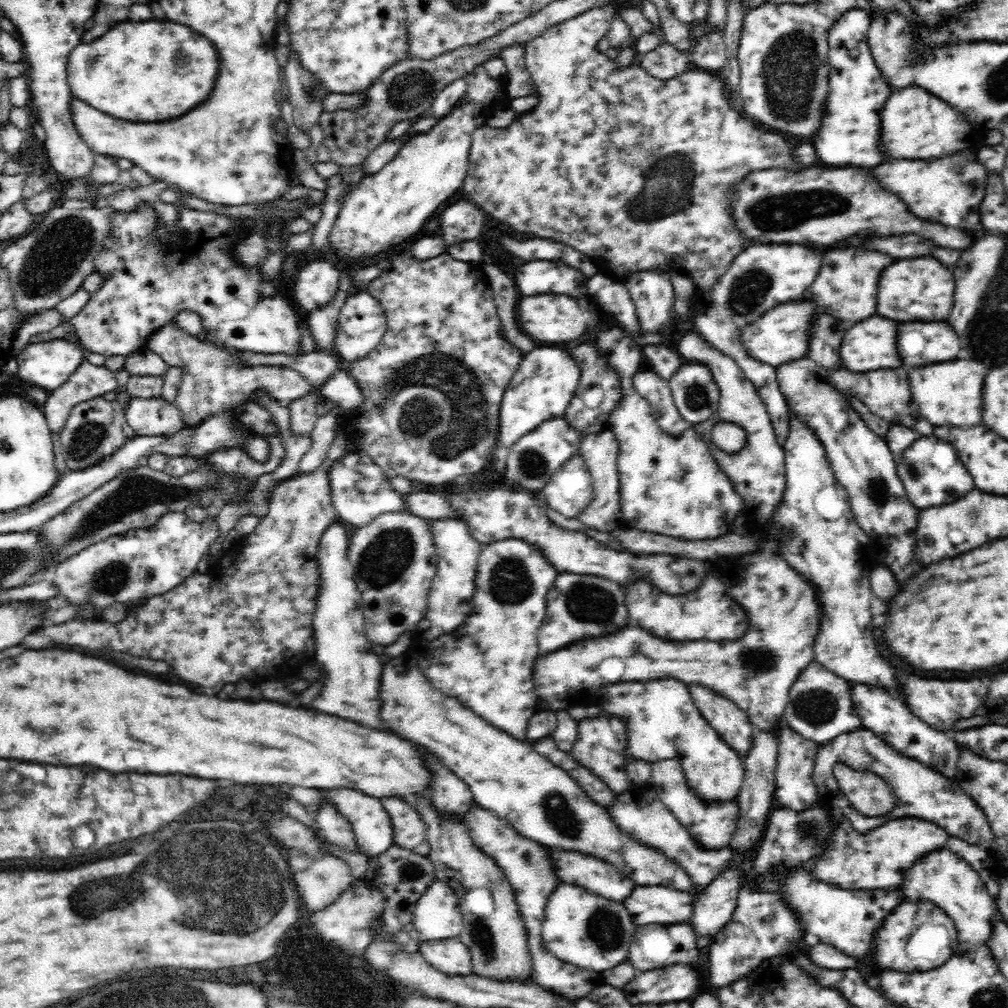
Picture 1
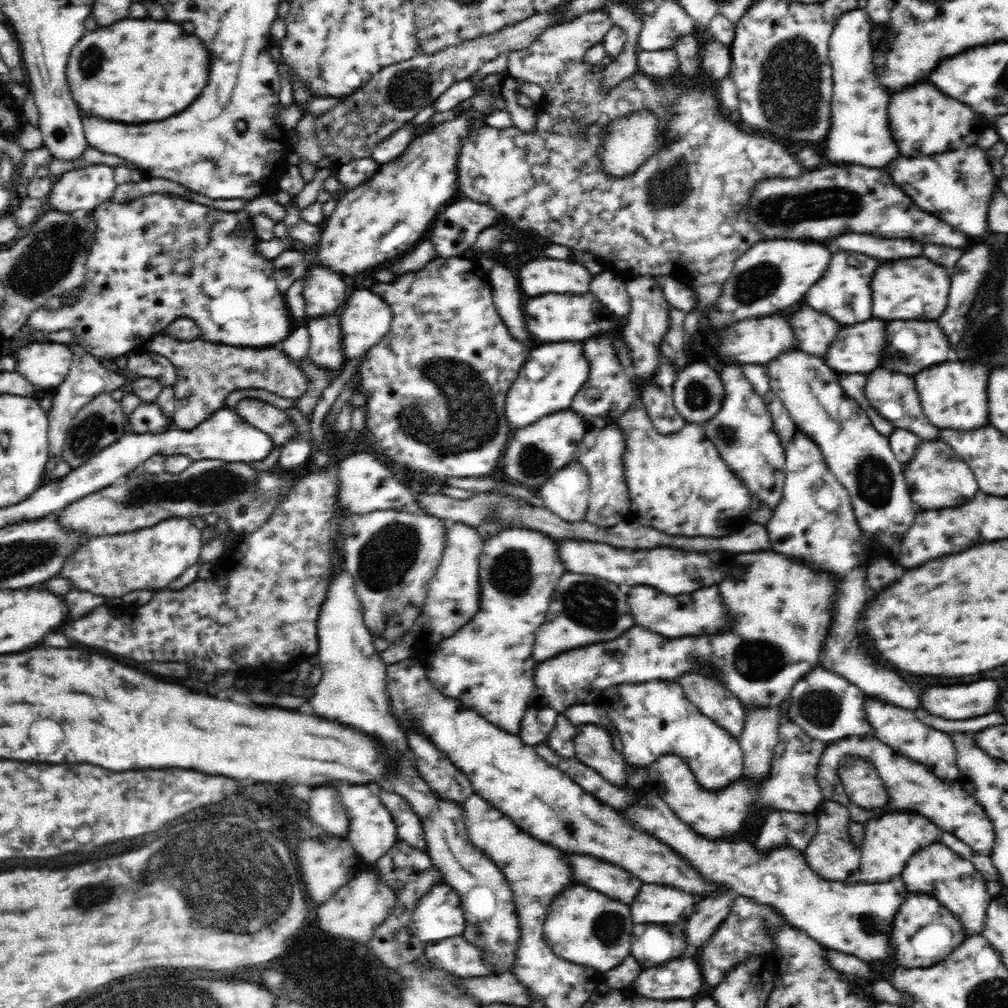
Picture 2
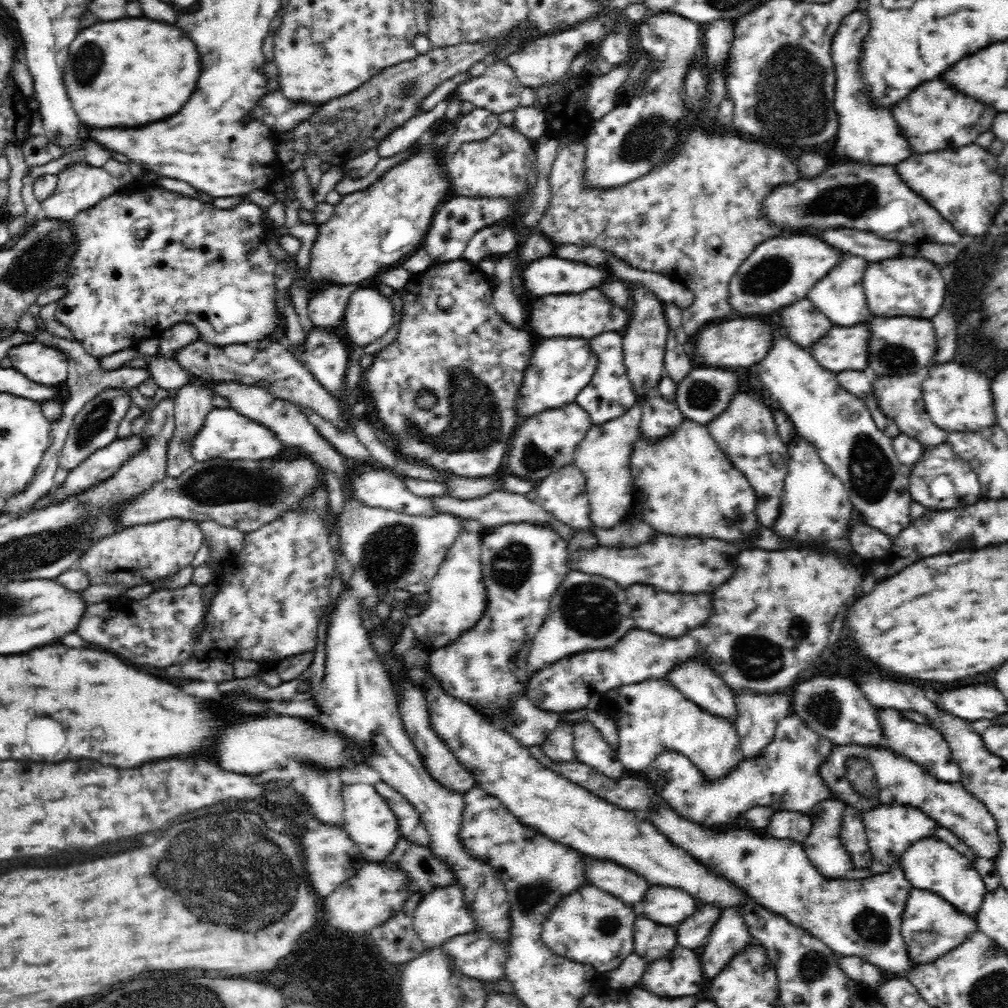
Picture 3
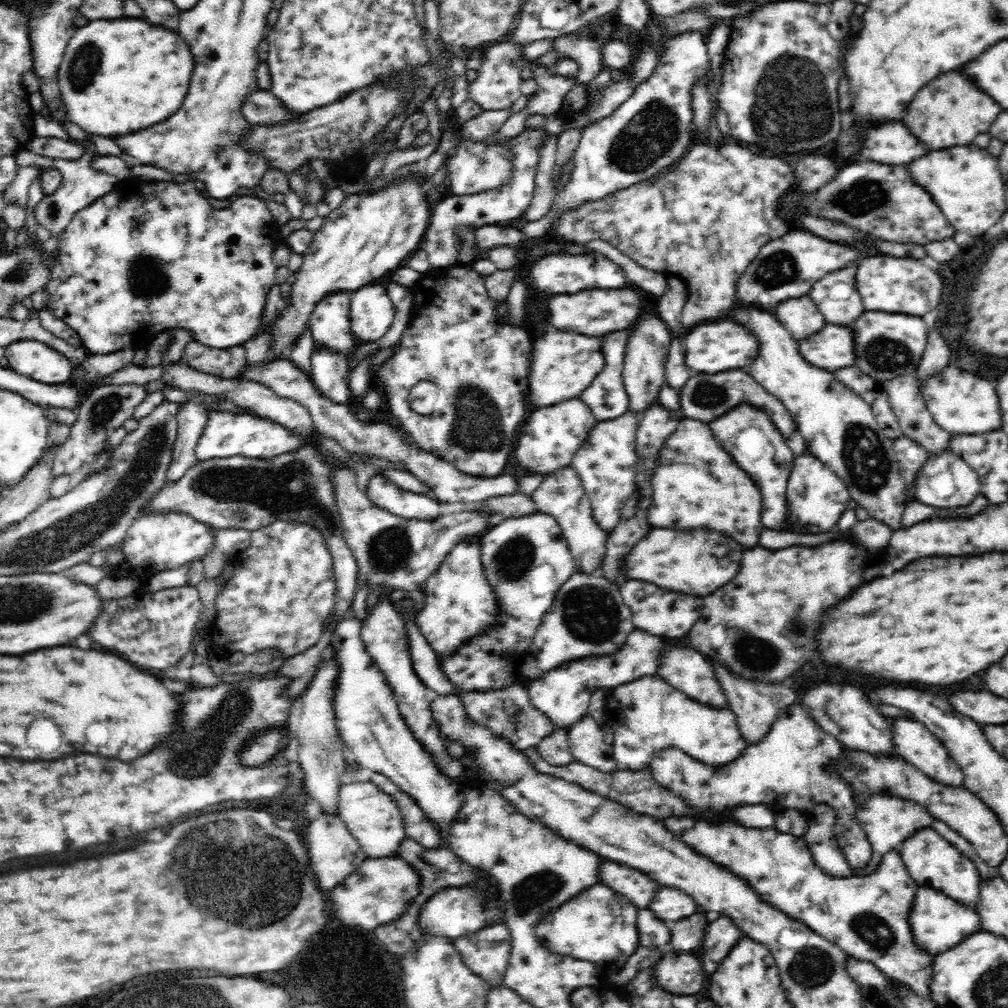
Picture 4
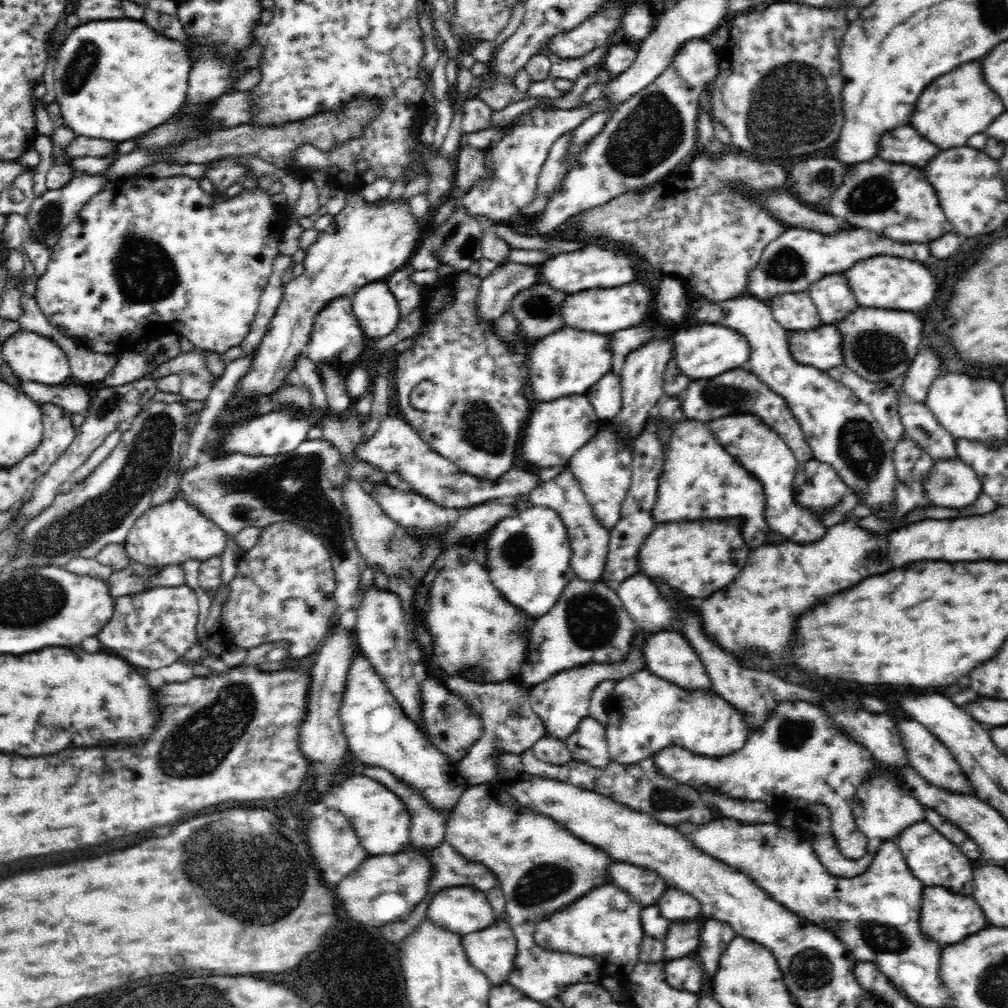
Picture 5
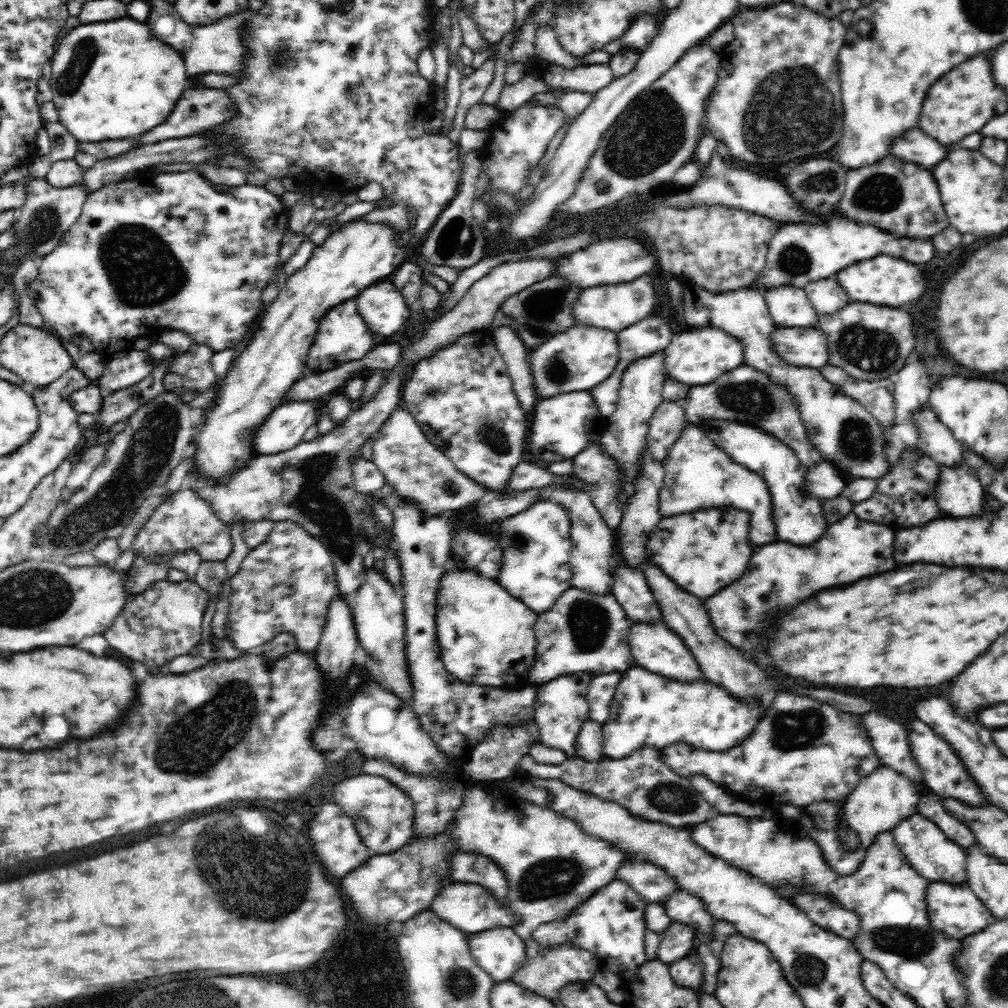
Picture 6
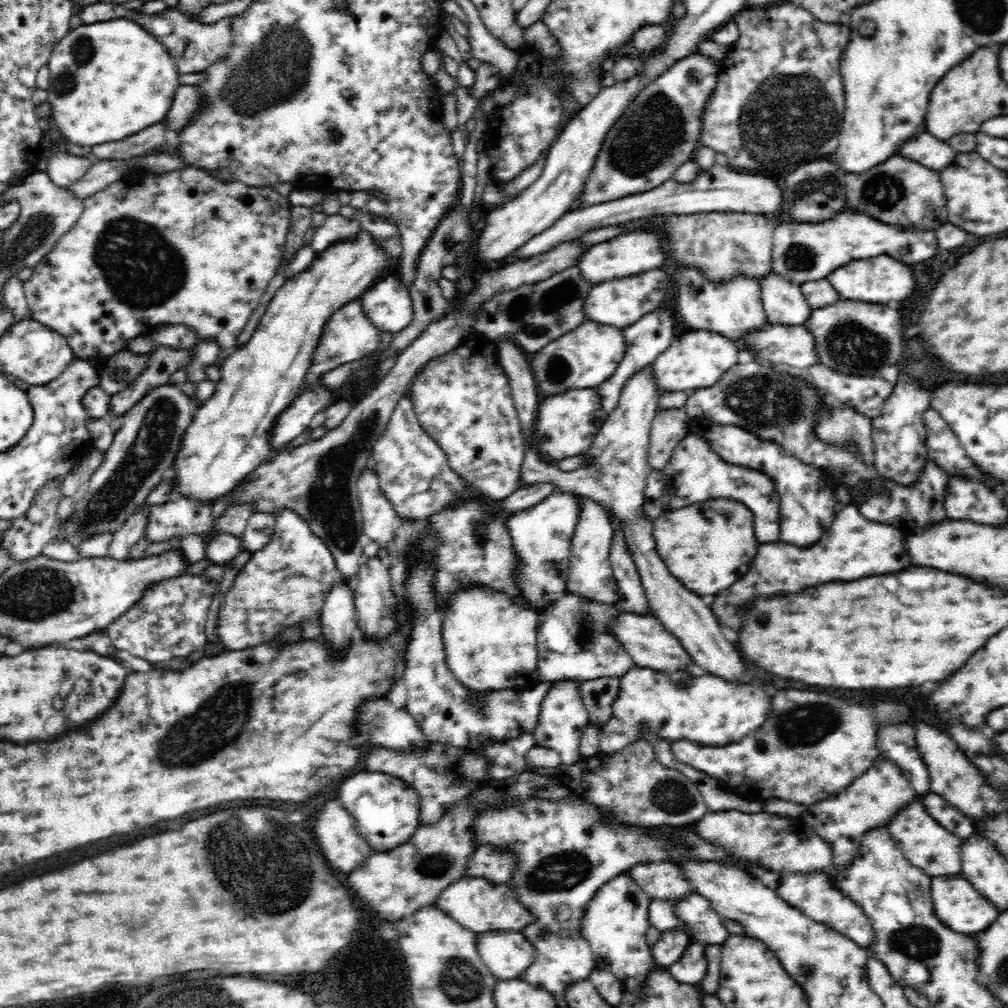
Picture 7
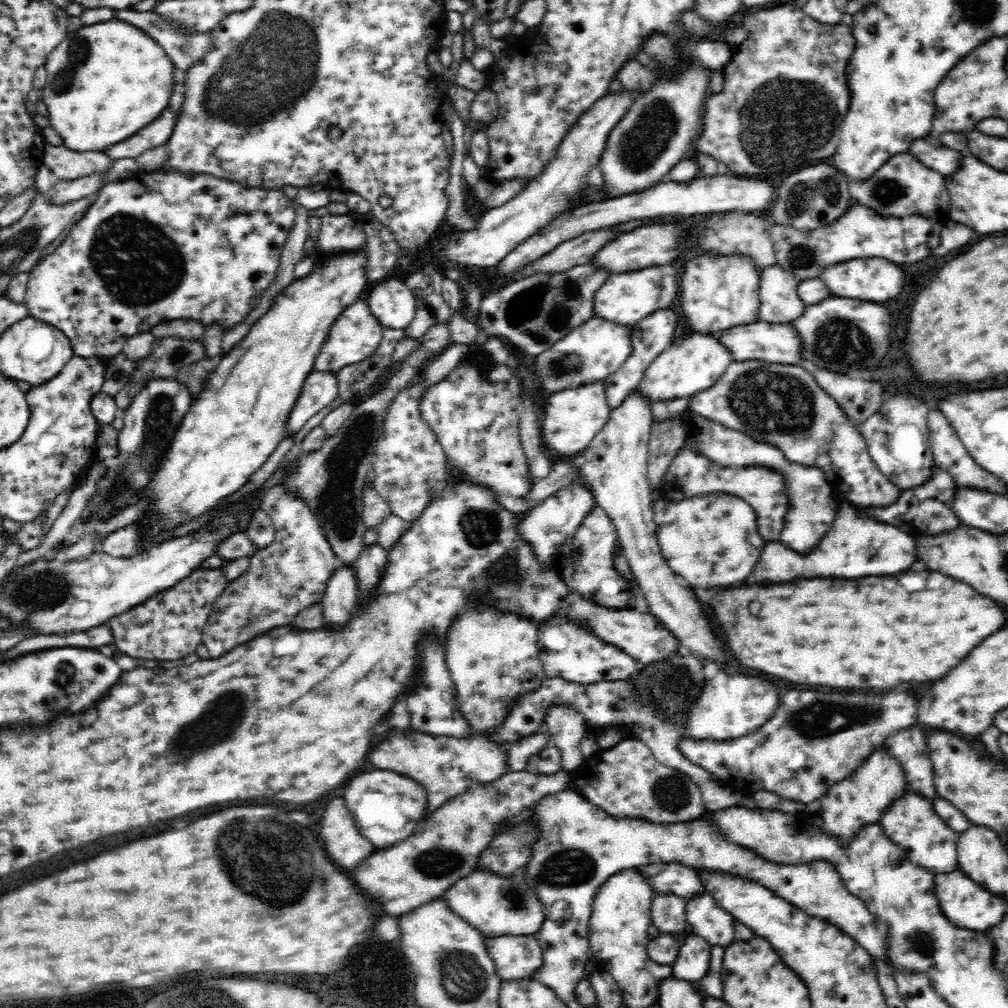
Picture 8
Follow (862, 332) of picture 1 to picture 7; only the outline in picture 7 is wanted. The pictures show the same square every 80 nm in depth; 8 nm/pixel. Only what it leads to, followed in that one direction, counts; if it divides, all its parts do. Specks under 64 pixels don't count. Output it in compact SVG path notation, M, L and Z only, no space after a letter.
M766 323L759 331L746 335L745 344L755 348L765 360L796 371L819 363L814 335L805 325L786 326Z

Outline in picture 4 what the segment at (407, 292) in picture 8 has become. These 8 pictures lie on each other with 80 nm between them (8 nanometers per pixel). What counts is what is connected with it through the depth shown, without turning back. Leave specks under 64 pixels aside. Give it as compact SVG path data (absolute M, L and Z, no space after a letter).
M364 285L351 294L350 330L360 342L382 338L394 322L394 303L382 285Z

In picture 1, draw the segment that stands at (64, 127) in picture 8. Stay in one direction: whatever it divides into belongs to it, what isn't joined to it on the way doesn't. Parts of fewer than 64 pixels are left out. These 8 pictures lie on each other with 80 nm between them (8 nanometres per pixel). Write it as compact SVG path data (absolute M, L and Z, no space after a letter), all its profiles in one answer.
M122 21L93 43L80 43L66 62L71 95L100 112L135 123L164 122L194 110L212 96L219 54L204 35L176 22Z

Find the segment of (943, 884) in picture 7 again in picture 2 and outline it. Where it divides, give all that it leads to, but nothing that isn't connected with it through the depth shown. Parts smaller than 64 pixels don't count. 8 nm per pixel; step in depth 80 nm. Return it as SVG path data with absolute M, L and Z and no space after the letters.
M909 893L893 920L889 948L898 967L917 969L944 962L964 942L965 935L959 920L946 907L928 895Z

